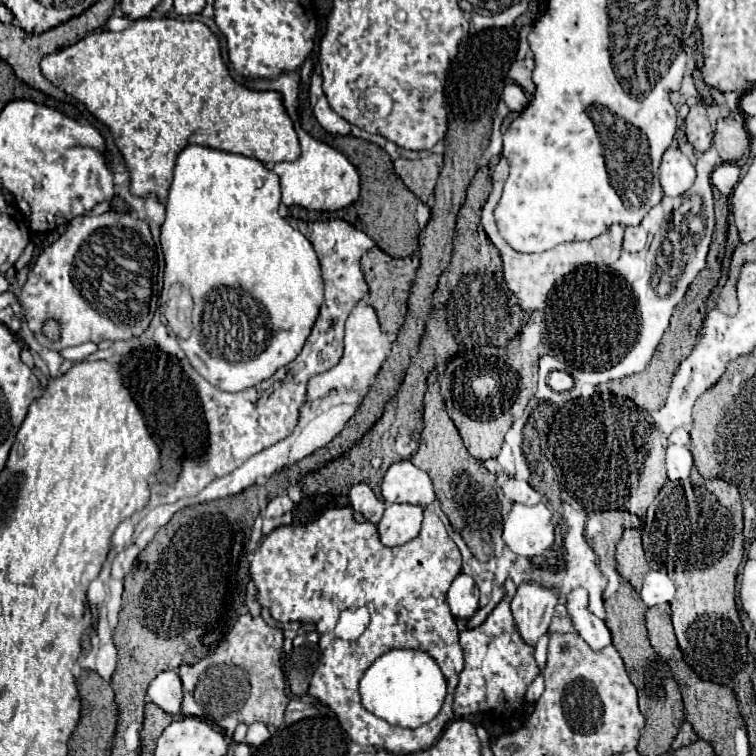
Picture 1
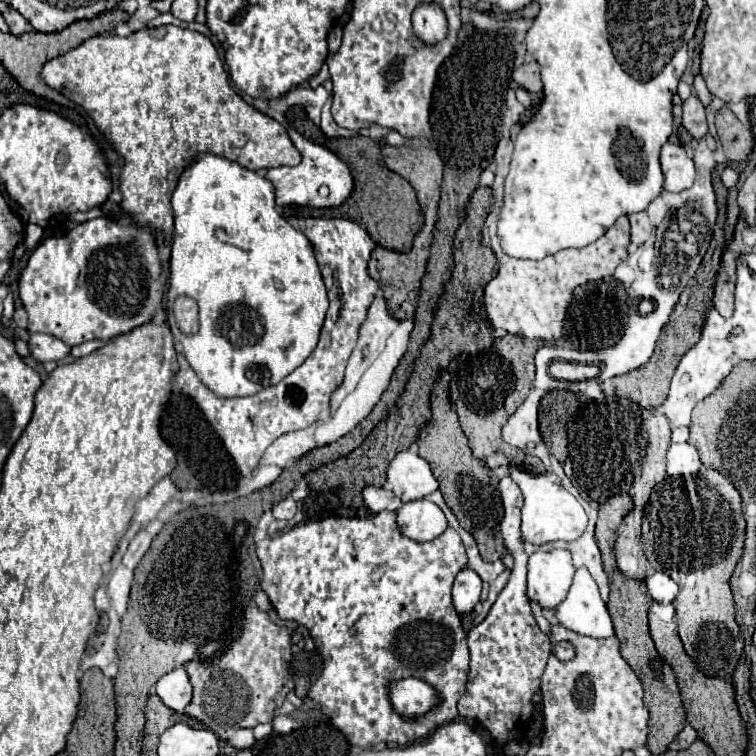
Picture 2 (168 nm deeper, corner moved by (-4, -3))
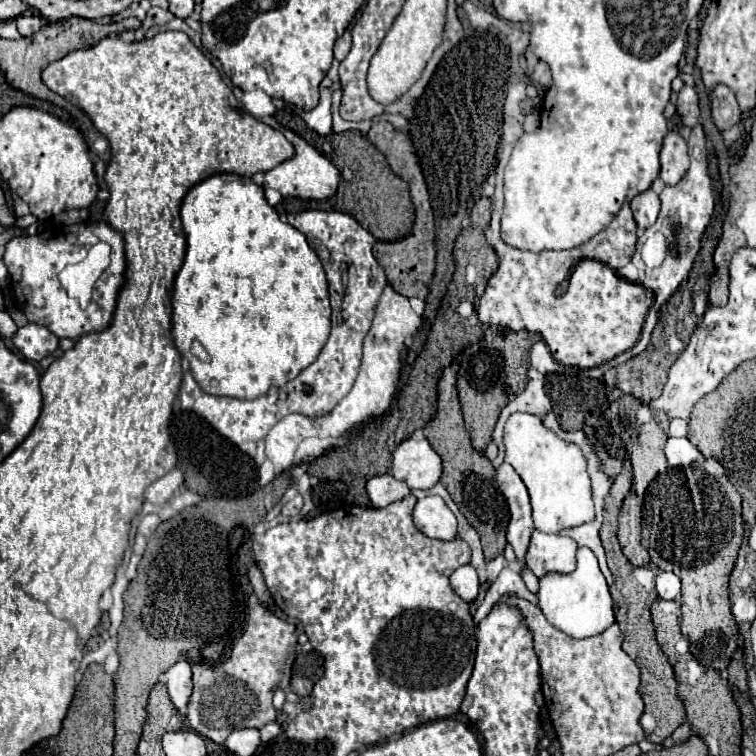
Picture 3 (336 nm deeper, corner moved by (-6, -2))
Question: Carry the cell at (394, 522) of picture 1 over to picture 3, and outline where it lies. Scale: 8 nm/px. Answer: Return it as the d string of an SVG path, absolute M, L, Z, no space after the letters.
M428 495L416 501L414 525L430 539L450 541L456 537L456 517L438 495Z

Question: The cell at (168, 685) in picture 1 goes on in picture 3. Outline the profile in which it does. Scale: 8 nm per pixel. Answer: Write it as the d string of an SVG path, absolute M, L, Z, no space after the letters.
M178 661L174 663L166 673L164 673L164 685L168 689L168 695L174 703L174 707L184 713L186 703L192 693L192 671L188 661Z

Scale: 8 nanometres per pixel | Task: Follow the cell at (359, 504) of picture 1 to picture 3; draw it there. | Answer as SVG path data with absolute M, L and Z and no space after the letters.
M378 475L372 477L366 485L368 497L372 507L380 509L380 507L388 507L394 501L402 501L404 497L410 495L410 489L406 487L406 483L396 481L392 475Z

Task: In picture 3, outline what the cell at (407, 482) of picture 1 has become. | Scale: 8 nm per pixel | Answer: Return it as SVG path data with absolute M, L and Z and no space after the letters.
M406 439L394 451L390 473L410 489L432 489L440 481L442 465L426 439Z

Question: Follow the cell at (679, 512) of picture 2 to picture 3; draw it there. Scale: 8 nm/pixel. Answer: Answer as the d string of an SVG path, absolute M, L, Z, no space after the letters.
M704 459L692 467L674 467L666 473L660 473L648 487L644 497L644 509L646 517L650 519L652 509L652 521L648 523L648 553L652 557L652 563L668 571L668 567L680 567L680 579L682 579L682 635L692 641L690 653L696 657L696 661L704 667L724 671L738 647L738 625L730 613L730 599L728 599L728 577L732 573L738 549L744 541L744 521L740 517L740 495L736 487L728 481L724 467L716 459Z

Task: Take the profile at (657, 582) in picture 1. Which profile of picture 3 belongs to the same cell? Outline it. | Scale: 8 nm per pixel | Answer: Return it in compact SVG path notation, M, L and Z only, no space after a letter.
M658 571L656 575L656 591L660 599L678 599L680 597L680 579L674 573Z

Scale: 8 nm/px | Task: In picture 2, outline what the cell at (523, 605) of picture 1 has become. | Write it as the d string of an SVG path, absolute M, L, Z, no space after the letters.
M554 548L550 552L544 552L544 550L532 552L528 560L528 596L530 600L540 602L540 606L544 608L556 608L566 598L566 592L572 584L572 576L574 576L574 564L572 564L572 554L568 550Z

